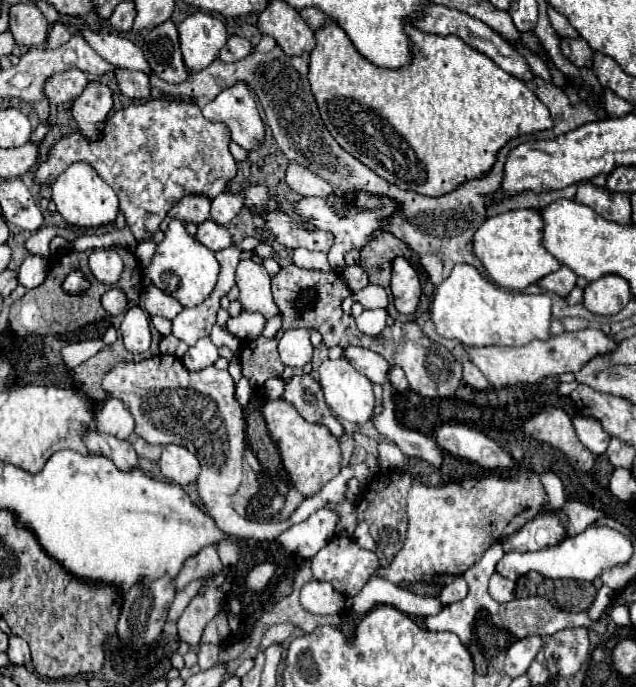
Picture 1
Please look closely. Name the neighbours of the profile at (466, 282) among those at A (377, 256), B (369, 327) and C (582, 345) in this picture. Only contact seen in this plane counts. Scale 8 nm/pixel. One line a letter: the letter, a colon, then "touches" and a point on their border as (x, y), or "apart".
A: apart
B: apart
C: touches (508, 345)

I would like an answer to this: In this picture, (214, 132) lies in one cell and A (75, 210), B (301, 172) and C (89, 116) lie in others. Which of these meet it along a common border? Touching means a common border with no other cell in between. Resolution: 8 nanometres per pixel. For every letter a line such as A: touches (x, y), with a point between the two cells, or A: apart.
A: touches (97, 174)
B: apart
C: touches (96, 140)

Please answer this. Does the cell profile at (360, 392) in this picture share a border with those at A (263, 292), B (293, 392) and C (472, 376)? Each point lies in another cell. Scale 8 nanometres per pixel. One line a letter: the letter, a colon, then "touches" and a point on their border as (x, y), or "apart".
A: apart
B: touches (324, 399)
C: apart

